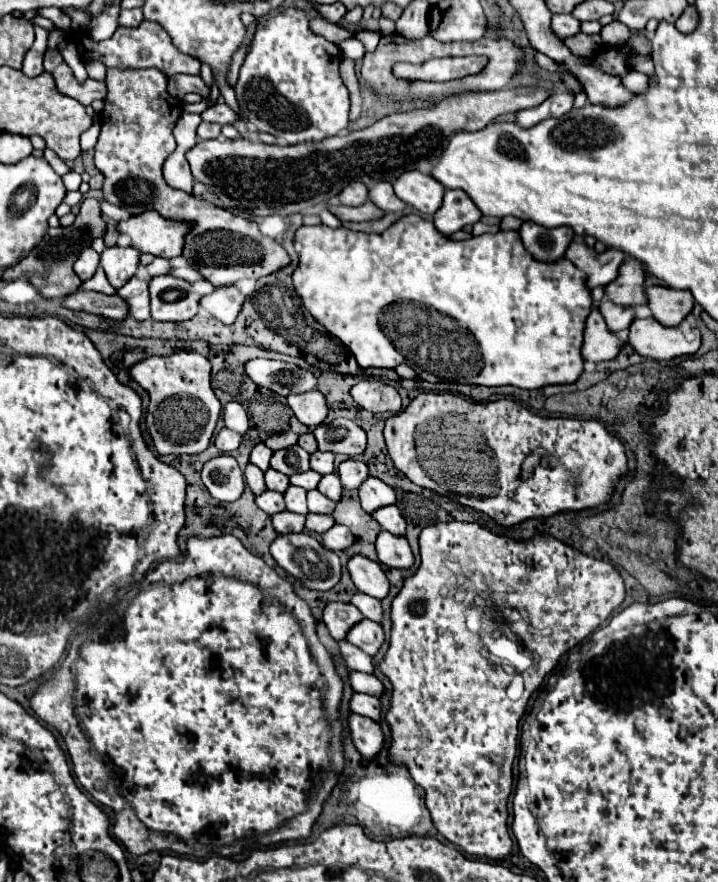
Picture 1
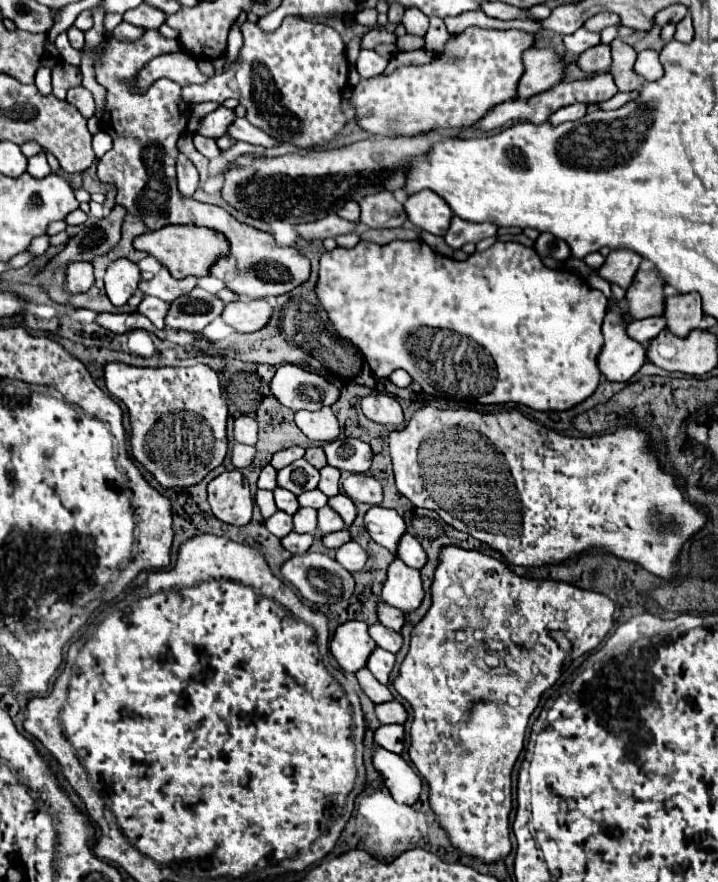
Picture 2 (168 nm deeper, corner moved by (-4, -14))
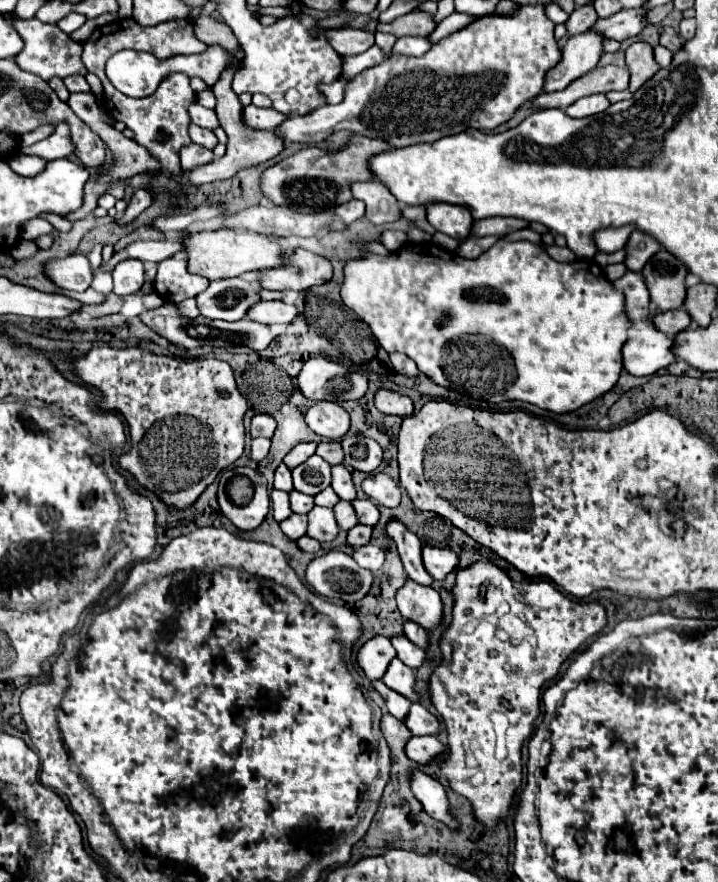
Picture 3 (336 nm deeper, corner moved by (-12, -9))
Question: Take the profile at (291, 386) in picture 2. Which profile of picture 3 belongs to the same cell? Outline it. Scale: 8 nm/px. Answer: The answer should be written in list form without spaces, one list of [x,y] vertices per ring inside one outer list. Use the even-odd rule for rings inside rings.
[[[314,357],[298,373],[298,389],[310,401],[348,401],[360,399],[368,389],[362,371],[350,371],[348,365]]]

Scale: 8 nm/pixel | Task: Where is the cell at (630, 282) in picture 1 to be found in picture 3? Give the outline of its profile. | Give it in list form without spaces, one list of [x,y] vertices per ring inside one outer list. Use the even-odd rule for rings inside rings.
[[[660,249],[642,269],[650,301],[660,309],[660,311],[670,311],[670,309],[680,309],[686,297],[686,287],[684,287],[684,277],[686,277],[686,267],[674,259],[672,253],[666,249]]]

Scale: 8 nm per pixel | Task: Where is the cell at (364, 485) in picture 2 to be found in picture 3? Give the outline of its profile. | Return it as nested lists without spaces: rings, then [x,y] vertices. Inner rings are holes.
[[[372,473],[362,481],[362,491],[382,507],[398,507],[400,487],[386,473]]]

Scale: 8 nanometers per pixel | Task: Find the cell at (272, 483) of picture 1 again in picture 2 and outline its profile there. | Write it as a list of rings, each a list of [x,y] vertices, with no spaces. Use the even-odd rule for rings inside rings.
[[[276,488],[276,490],[274,490],[274,496],[276,496],[276,506],[278,506],[278,510],[282,510],[282,512],[286,512],[286,514],[290,514],[290,516],[294,516],[296,510],[300,508],[296,496],[294,496],[292,492],[286,492],[284,488]]]

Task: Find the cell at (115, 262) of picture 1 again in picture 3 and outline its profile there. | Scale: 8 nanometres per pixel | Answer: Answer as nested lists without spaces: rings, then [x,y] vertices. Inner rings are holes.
[[[140,259],[120,261],[114,267],[112,277],[114,277],[114,293],[118,297],[134,295],[144,285],[144,263]]]

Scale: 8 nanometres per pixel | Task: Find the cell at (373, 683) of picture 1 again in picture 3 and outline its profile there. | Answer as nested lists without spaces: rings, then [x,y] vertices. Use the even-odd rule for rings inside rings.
[[[412,703],[404,723],[414,735],[436,735],[440,729],[438,719],[432,713],[428,713],[420,703]]]

